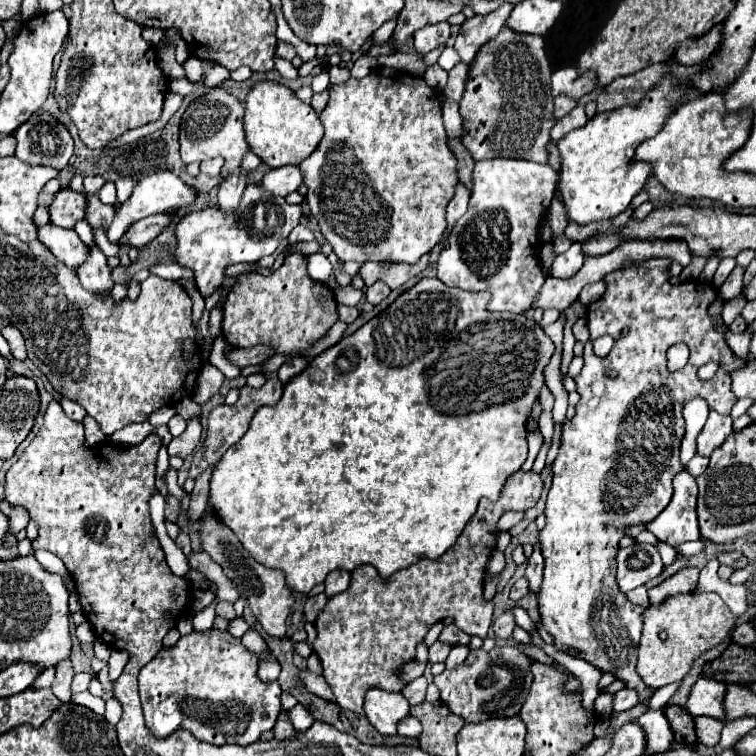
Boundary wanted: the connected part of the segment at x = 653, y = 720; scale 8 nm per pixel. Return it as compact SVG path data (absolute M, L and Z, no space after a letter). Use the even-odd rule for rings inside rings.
M648 711L648 713L644 713L644 717L636 719L636 723L640 723L646 731L648 755L670 749L670 743L674 737L672 737L672 729L670 729L670 723L668 723L664 711Z

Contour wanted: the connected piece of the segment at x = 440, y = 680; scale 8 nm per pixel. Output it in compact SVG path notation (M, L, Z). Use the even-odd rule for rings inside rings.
M500 647L490 653L480 649L470 651L466 663L442 671L434 677L434 683L440 689L442 701L466 723L480 723L492 717L514 717L532 685L530 657L526 657L518 647Z

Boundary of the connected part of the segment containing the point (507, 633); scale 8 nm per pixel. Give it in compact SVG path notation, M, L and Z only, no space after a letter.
M510 611L502 613L502 615L494 621L494 625L492 625L496 639L508 639L508 637L512 637L514 627L516 627L516 623L514 623L514 617L512 617Z

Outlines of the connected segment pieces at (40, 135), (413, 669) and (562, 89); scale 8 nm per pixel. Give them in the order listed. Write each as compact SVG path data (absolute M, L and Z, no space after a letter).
M48 113L30 117L14 131L14 137L18 141L16 157L30 165L46 165L62 171L74 153L70 133Z
M414 660L412 663L406 663L402 669L400 669L400 677L402 677L402 681L406 683L410 683L412 679L416 679L416 677L420 677L424 674L426 663L418 663L418 661Z
M574 65L560 67L558 71L552 73L552 95L554 97L566 95L566 97L578 99L578 97L594 91L594 87L596 87L594 75L590 75L590 73L580 75L580 73L576 73Z

